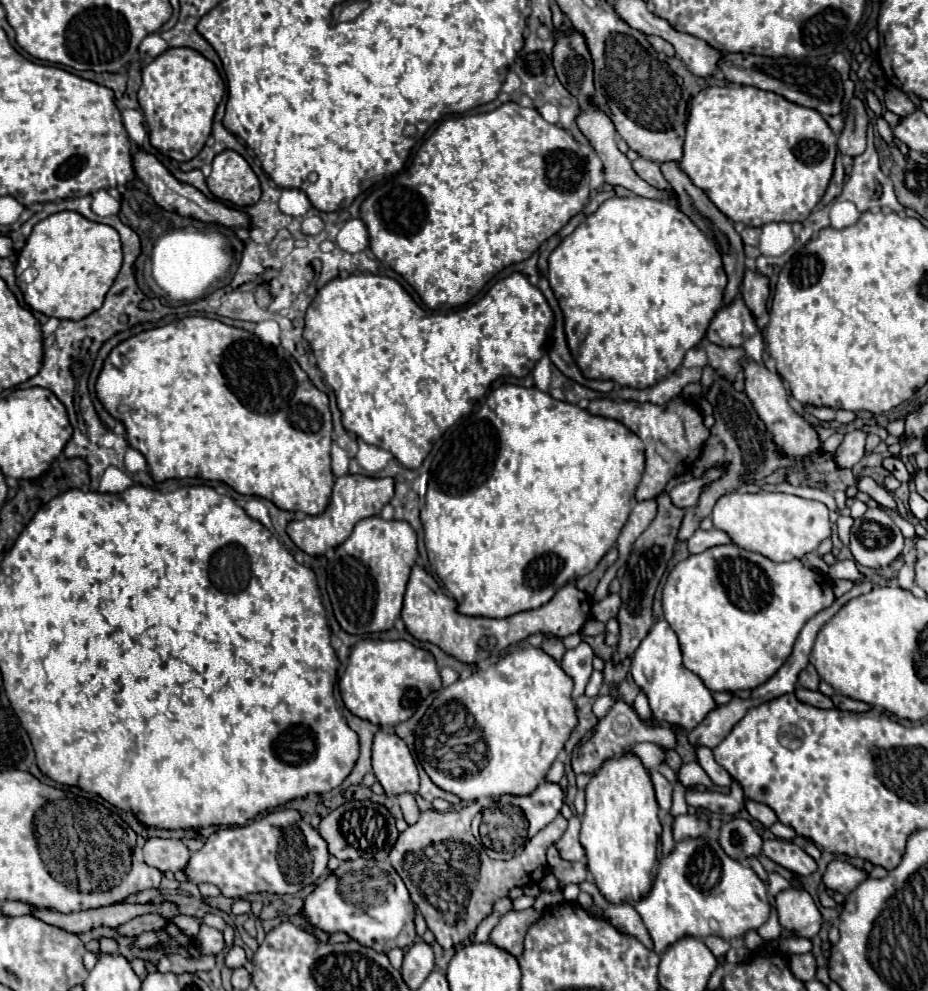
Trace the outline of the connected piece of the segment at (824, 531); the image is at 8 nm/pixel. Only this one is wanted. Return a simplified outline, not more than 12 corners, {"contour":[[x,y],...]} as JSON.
{"contour":[[782,492],[724,494],[716,528],[774,562],[832,534],[826,504]]}

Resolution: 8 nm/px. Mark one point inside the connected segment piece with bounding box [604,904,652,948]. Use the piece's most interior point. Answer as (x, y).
(625, 918)

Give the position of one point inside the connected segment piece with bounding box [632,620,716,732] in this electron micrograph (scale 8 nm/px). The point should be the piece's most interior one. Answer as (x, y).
(677, 696)

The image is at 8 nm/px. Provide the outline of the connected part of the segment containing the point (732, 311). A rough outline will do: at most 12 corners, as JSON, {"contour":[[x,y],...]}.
{"contour":[[742,302],[724,304],[708,326],[718,346],[742,346],[756,322]]}

